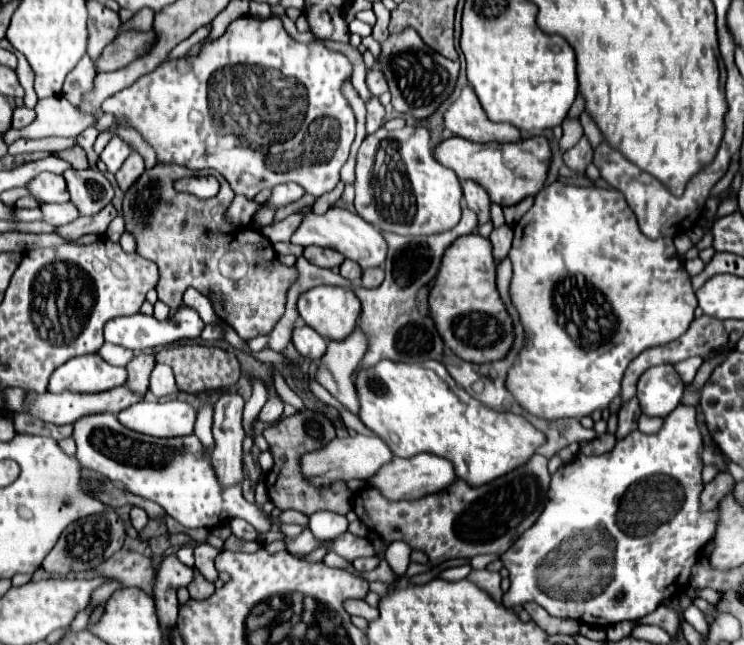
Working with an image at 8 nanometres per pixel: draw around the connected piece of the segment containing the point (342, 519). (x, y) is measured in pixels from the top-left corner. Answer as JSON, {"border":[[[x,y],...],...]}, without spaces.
{"border":[[[320,511],[313,513],[309,517],[309,529],[319,539],[337,537],[339,533],[345,533],[348,526],[349,521],[347,521],[347,517],[345,515],[337,515],[337,513]]]}

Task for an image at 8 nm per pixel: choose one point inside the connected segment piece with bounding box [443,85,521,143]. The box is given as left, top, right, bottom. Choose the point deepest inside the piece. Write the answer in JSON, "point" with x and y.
{"point":[465,118]}

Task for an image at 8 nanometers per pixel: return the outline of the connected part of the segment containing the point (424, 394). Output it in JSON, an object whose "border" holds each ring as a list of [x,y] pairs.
{"border":[[[379,361],[373,367],[359,369],[353,383],[359,397],[359,419],[385,439],[397,457],[417,453],[445,457],[455,465],[455,473],[473,487],[523,465],[545,443],[545,435],[521,415],[495,411],[469,397],[439,361]]]}

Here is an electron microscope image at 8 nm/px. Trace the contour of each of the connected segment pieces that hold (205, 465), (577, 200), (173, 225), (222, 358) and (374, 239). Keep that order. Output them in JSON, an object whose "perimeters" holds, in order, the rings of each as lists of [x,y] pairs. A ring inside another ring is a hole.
{"perimeters":[[[[201,403],[195,433],[185,435],[185,437],[171,437],[171,439],[151,437],[151,435],[137,433],[133,429],[127,429],[125,425],[119,423],[119,419],[113,413],[99,413],[99,415],[81,417],[81,421],[77,421],[73,425],[73,439],[77,443],[77,459],[81,461],[81,465],[85,469],[93,469],[93,471],[105,475],[107,479],[111,479],[113,483],[125,485],[125,489],[129,493],[159,503],[167,511],[169,517],[173,517],[177,523],[181,523],[187,529],[197,529],[197,527],[213,529],[213,527],[217,527],[217,525],[221,525],[229,519],[239,517],[239,519],[245,519],[247,523],[251,523],[261,533],[269,531],[271,521],[261,513],[261,509],[257,505],[245,501],[243,491],[241,491],[241,483],[227,485],[227,487],[219,483],[219,479],[215,475],[215,469],[211,465],[211,453],[207,451],[207,449],[213,449],[211,415],[213,415],[211,403]]],[[[555,181],[541,189],[541,193],[535,195],[533,207],[521,217],[521,221],[513,227],[515,239],[513,247],[509,251],[509,259],[513,263],[513,279],[511,279],[511,299],[519,311],[521,323],[525,327],[525,347],[519,355],[519,363],[515,363],[509,371],[509,391],[517,397],[519,405],[527,409],[529,413],[541,417],[541,419],[567,419],[575,417],[581,419],[585,415],[591,415],[593,411],[605,411],[609,409],[611,401],[621,395],[621,379],[627,369],[627,365],[645,349],[657,347],[669,341],[675,341],[681,337],[691,321],[695,319],[693,313],[697,309],[697,299],[693,297],[693,285],[691,275],[685,271],[683,263],[677,259],[677,251],[673,245],[673,239],[657,239],[649,241],[635,219],[635,213],[629,209],[625,197],[617,189],[605,189],[605,187],[579,187],[579,185],[565,185],[561,181]]],[[[157,163],[153,169],[143,171],[123,197],[125,231],[135,237],[137,253],[159,265],[157,295],[169,309],[179,309],[183,305],[185,289],[195,287],[199,293],[211,297],[217,317],[229,323],[243,341],[267,335],[285,311],[285,293],[295,281],[297,269],[281,265],[273,245],[259,231],[247,231],[245,227],[227,221],[225,213],[235,193],[217,171],[203,171],[203,175],[213,175],[221,183],[219,193],[213,199],[203,201],[191,193],[175,191],[173,183],[177,179],[195,175],[199,173],[173,163]],[[227,253],[245,257],[245,277],[231,279],[221,273],[219,261]]],[[[173,345],[173,347],[163,347],[161,351],[155,353],[157,363],[165,363],[173,369],[177,387],[187,393],[201,393],[209,389],[227,389],[235,385],[239,379],[239,361],[233,353],[227,353],[217,347],[199,347],[199,345]]],[[[331,207],[327,213],[323,215],[307,215],[303,219],[303,223],[293,237],[291,243],[295,245],[319,245],[319,247],[329,247],[339,251],[341,255],[345,255],[345,259],[353,259],[361,265],[361,269],[369,269],[369,267],[381,267],[387,259],[387,241],[383,239],[383,235],[365,219],[361,219],[357,213],[351,213],[347,209],[341,207]]]]}

